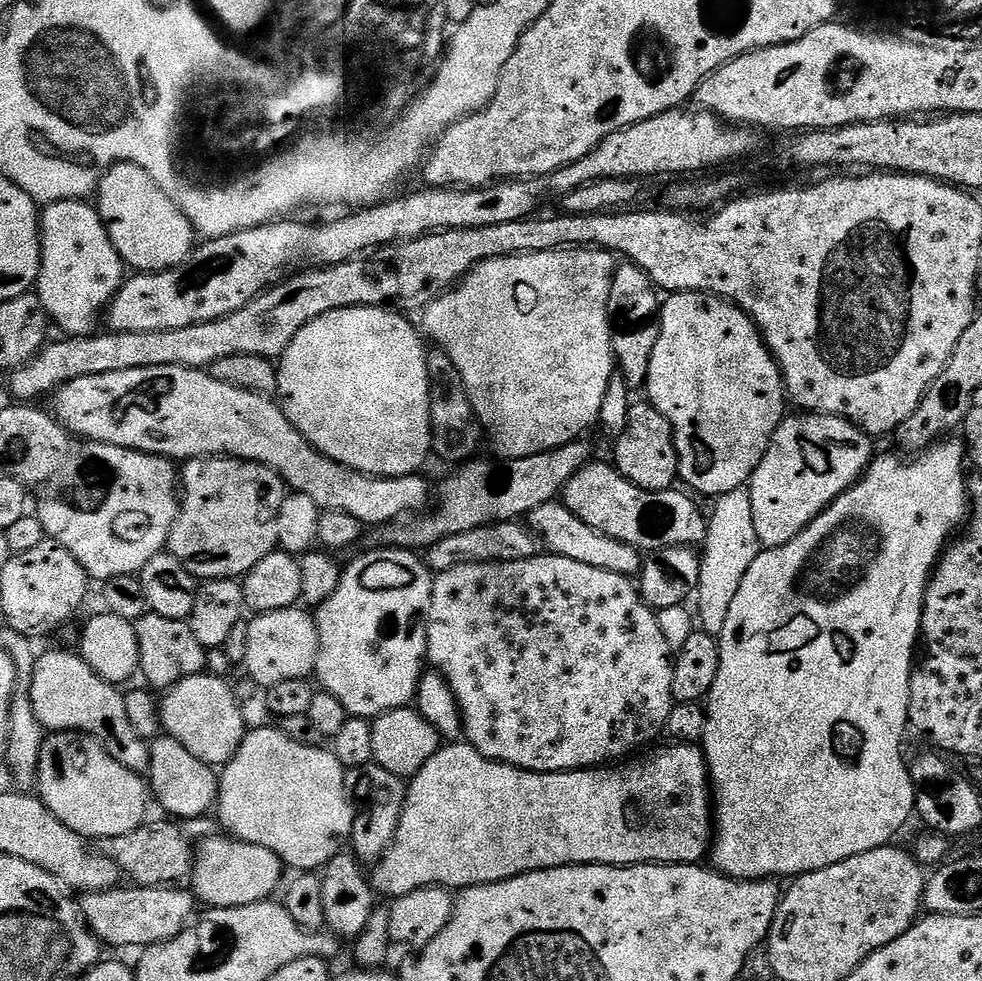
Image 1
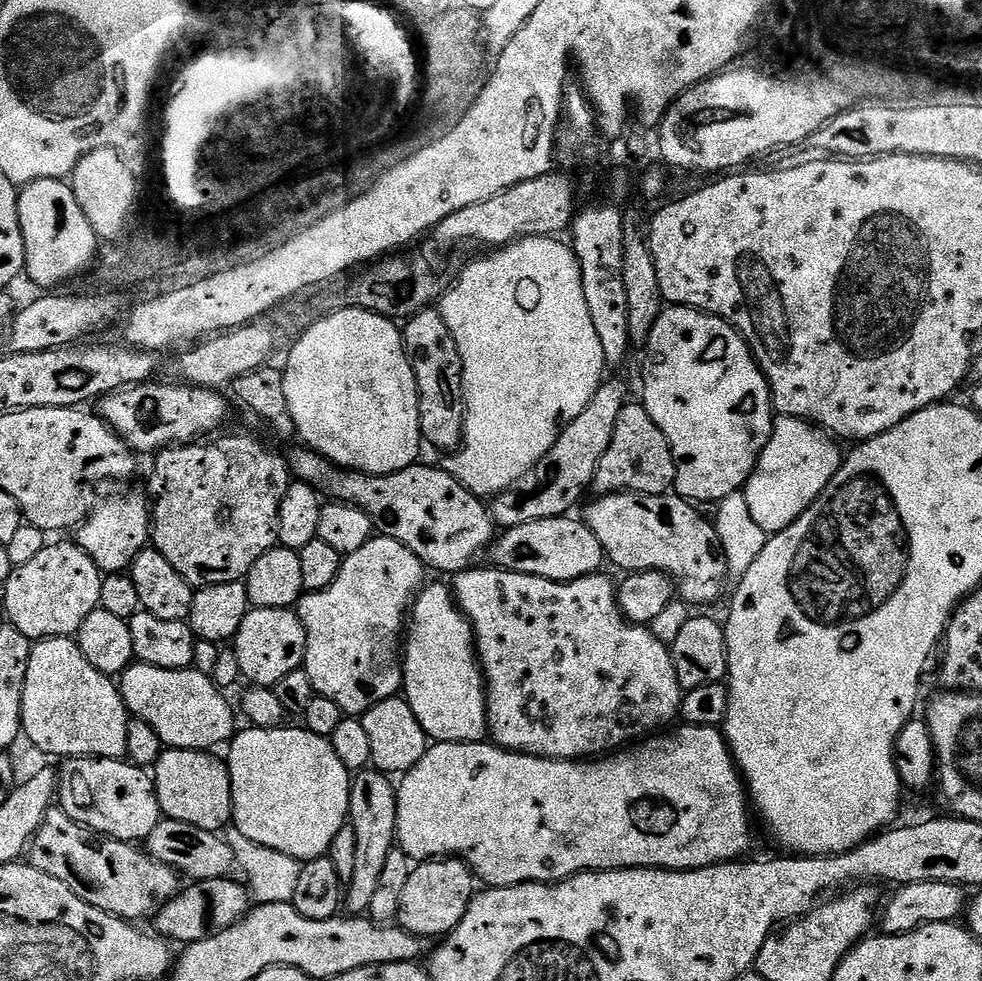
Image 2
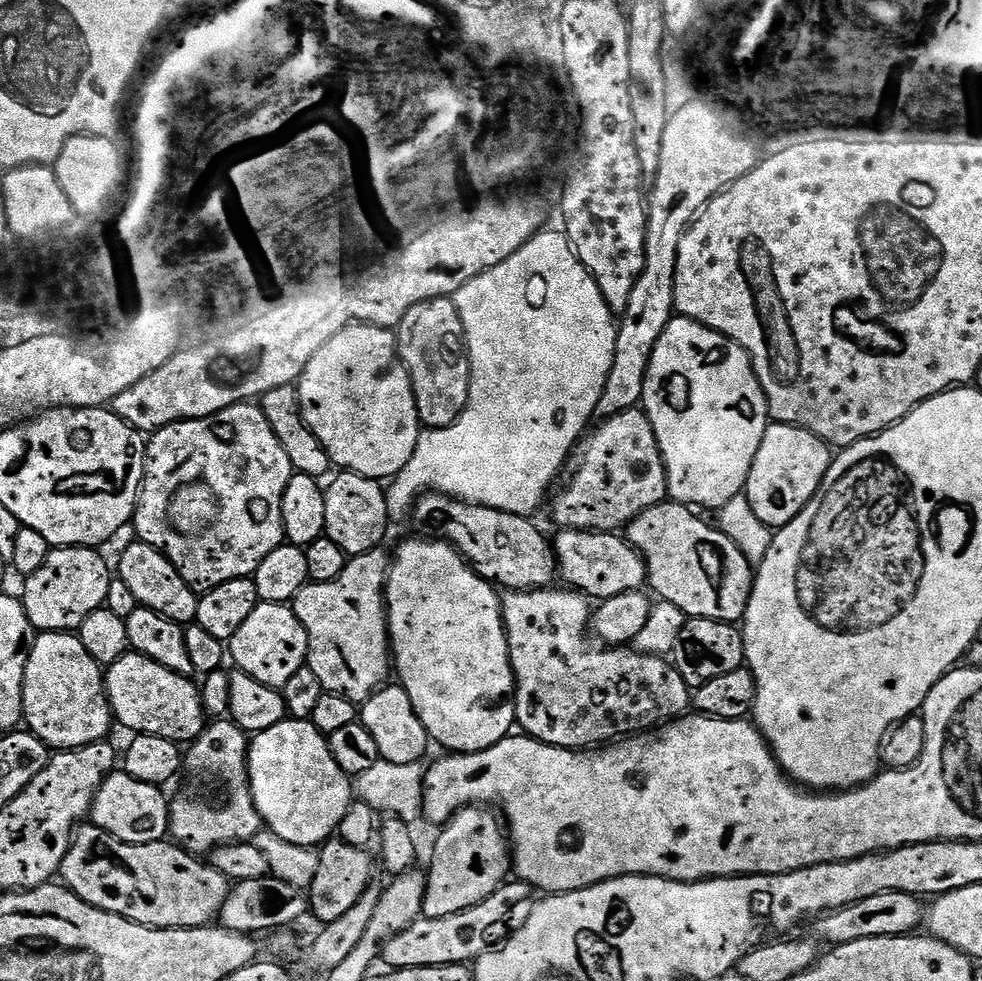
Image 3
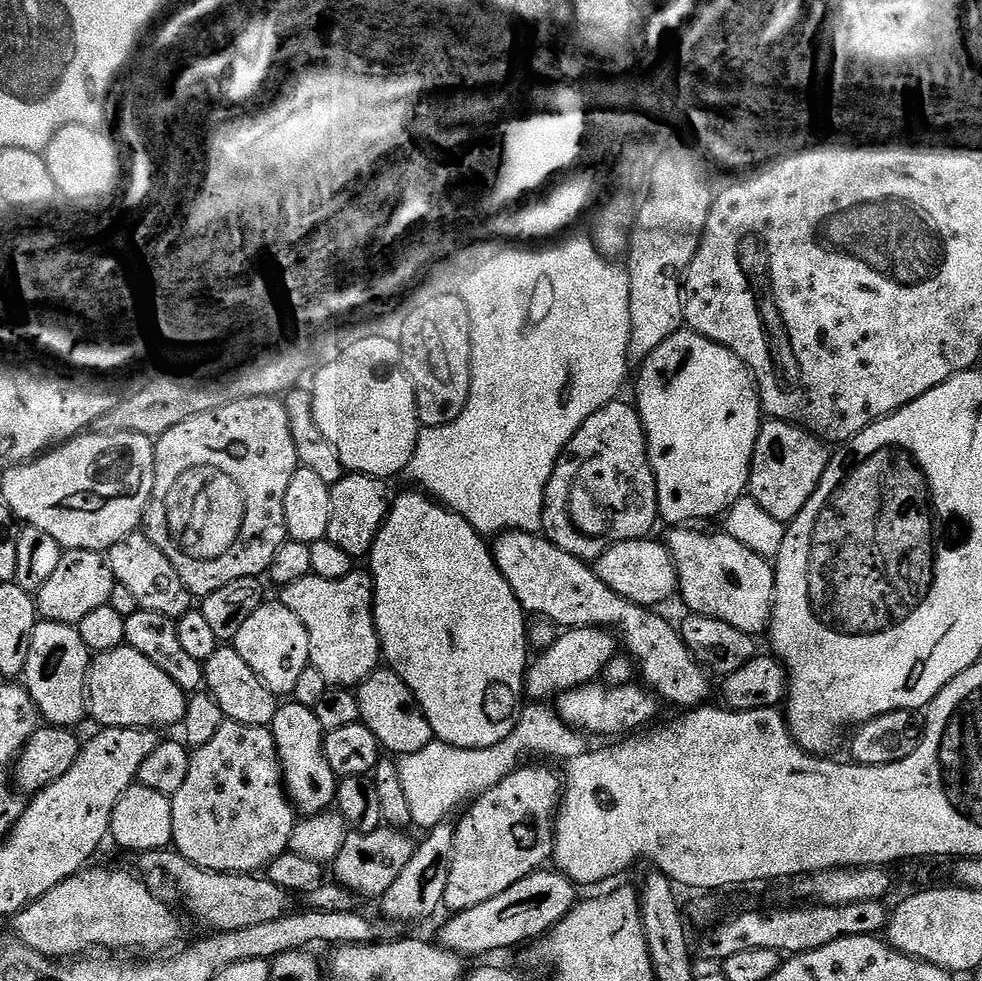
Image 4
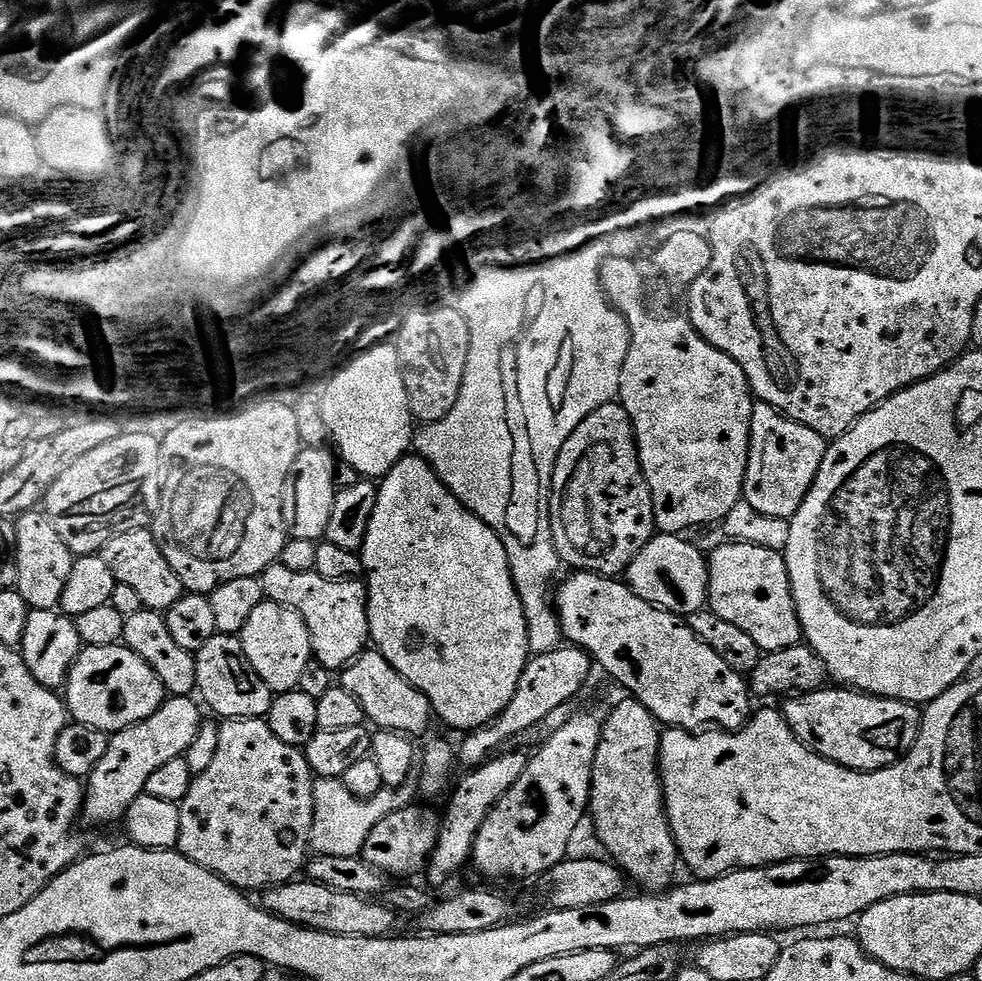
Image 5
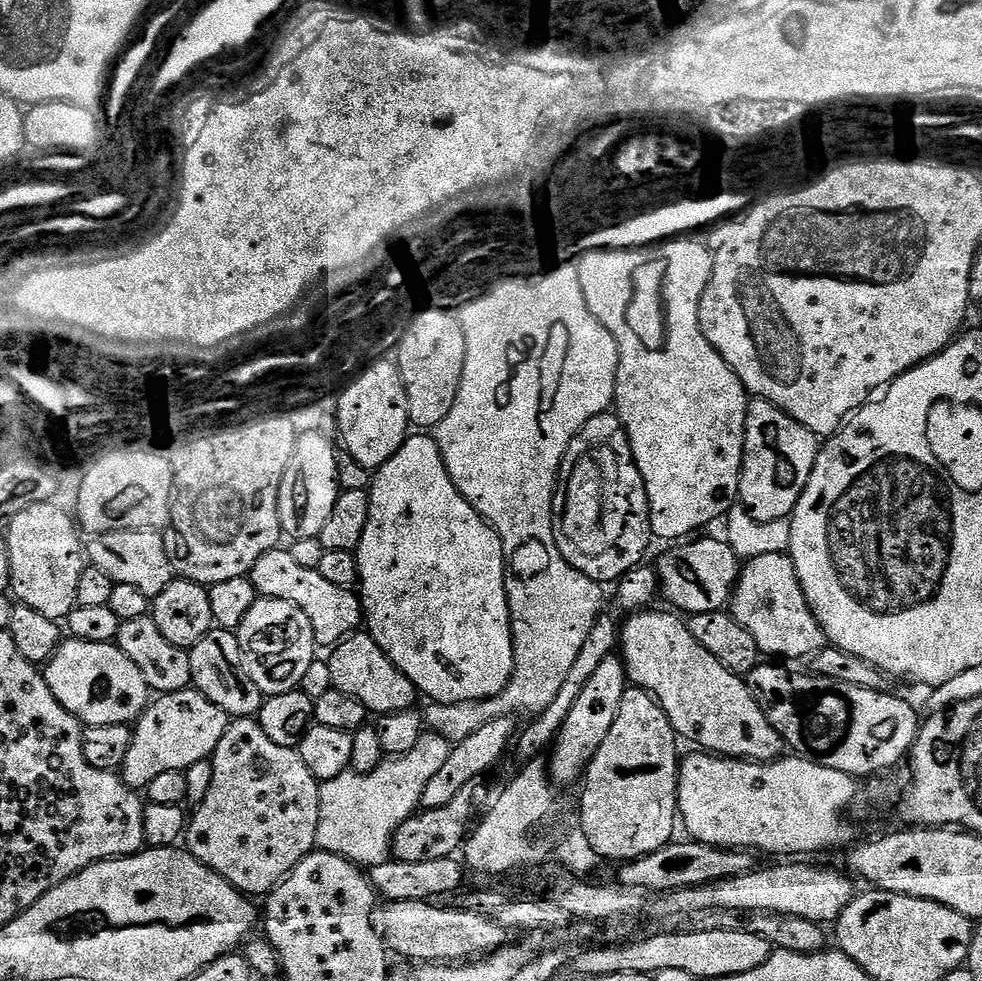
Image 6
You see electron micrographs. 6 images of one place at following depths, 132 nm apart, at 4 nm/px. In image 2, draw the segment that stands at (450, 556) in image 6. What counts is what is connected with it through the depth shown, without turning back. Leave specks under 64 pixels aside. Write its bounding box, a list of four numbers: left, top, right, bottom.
[402,584,488,744]

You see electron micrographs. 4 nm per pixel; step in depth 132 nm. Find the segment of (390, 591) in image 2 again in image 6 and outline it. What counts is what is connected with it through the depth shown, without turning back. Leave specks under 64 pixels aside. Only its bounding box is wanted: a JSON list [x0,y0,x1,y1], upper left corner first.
[250,546,362,646]

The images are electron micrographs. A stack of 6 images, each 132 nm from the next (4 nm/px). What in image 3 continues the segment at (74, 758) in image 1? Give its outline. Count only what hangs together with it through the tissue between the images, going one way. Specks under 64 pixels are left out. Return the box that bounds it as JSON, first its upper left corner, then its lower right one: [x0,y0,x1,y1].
[91,770,170,844]

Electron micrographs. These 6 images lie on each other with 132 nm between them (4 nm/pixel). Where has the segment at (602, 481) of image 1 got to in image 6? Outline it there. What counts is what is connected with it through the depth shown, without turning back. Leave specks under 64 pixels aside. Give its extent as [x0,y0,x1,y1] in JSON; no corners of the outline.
[730,554,826,658]

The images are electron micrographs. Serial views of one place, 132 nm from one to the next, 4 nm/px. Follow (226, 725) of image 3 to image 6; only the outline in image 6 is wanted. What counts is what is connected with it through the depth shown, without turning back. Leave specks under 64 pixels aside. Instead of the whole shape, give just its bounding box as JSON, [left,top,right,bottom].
[186,718,321,898]

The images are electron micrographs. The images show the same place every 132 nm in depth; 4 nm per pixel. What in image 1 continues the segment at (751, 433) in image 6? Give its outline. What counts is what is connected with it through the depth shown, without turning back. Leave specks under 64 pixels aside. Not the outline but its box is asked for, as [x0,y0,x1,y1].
[750,412,874,548]

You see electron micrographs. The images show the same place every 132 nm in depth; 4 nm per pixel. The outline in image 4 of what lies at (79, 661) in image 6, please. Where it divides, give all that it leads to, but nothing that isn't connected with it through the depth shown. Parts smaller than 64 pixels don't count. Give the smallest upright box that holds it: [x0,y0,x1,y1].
[86,646,188,730]

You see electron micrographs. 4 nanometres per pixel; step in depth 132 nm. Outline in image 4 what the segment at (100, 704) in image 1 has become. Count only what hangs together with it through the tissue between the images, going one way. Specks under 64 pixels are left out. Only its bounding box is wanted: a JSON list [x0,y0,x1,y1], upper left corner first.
[22,620,90,729]

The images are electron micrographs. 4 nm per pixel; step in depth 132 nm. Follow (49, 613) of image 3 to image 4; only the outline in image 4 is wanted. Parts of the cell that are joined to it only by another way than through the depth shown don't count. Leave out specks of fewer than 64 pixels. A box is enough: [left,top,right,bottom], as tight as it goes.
[35,550,116,626]

